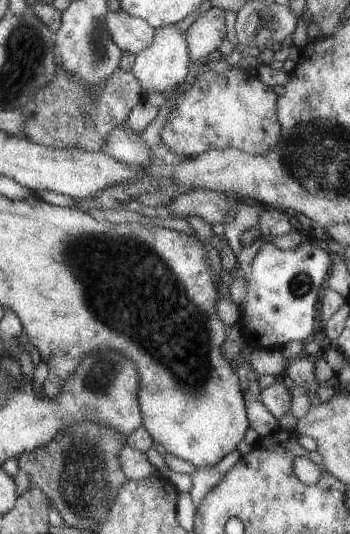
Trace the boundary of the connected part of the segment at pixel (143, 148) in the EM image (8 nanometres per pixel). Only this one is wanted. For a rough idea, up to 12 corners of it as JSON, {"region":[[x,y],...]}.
{"region":[[125,121],[100,152],[124,166],[148,166],[150,150]]}

